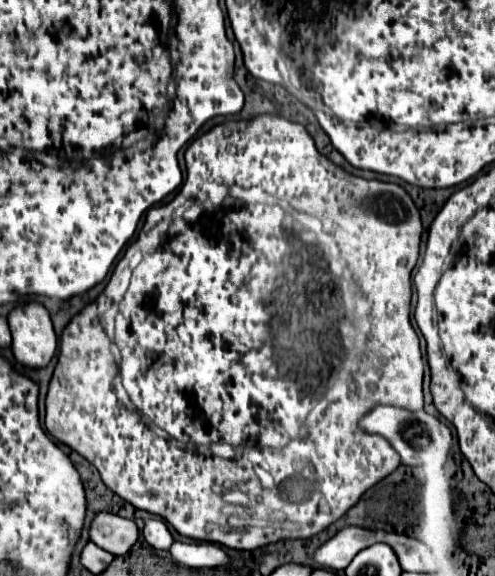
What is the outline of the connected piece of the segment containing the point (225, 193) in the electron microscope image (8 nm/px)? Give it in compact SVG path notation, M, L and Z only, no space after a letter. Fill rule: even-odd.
M262 113L262 115L256 115L254 119L248 119L248 121L228 121L228 123L220 123L220 125L216 125L216 127L212 127L208 133L204 133L202 137L198 137L196 141L192 141L192 145L190 145L190 147L186 149L186 153L184 153L184 159L186 162L187 175L183 185L180 188L182 190L178 191L177 195L171 202L165 205L154 206L148 210L143 228L139 232L137 239L128 246L124 256L113 269L113 274L111 274L110 281L106 285L102 295L100 295L100 297L98 297L94 303L86 305L86 307L84 307L84 309L82 309L78 315L74 315L74 317L72 317L72 321L70 321L70 323L64 327L62 337L60 337L60 343L58 343L58 347L60 347L58 363L56 363L54 375L52 375L52 379L50 379L48 397L46 397L46 431L48 431L48 433L54 437L54 439L58 439L60 443L64 443L64 445L68 445L70 449L74 449L76 453L80 453L84 459L88 459L88 461L90 461L90 463L92 463L92 465L98 469L98 473L100 473L100 477L102 477L104 485L106 485L110 491L114 491L118 497L122 497L124 501L128 501L128 503L130 503L130 505L134 505L136 509L142 509L142 511L148 511L148 513L152 513L152 515L162 517L166 523L170 523L170 525L172 525L172 527L174 527L174 529L176 529L180 535L184 535L184 537L190 537L190 539L196 539L196 541L212 541L212 543L220 543L220 545L224 545L224 547L230 547L230 549L242 549L242 551L254 551L254 549L258 549L258 547L264 547L264 545L270 545L270 543L276 543L276 541L284 541L284 539L310 539L310 537L318 535L320 531L324 531L324 529L326 529L328 525L332 525L334 521L338 521L338 519L340 519L340 517L342 517L342 515L344 515L344 513L346 513L350 507L354 507L354 505L360 501L360 497L362 497L362 495L364 495L368 489L372 489L372 487L374 487L378 481L382 481L386 475L390 475L390 473L392 473L392 471L394 471L394 469L400 465L398 453L394 451L394 447L390 447L390 443L388 443L386 439L382 439L380 435L370 435L370 433L366 433L366 431L362 431L362 429L358 427L360 417L362 417L366 411L374 409L374 405L392 405L392 407L402 407L402 409L410 409L410 411L420 411L420 409L424 407L422 385L425 362L420 350L418 335L416 335L416 331L412 329L412 325L410 325L410 297L412 297L410 273L412 273L412 269L414 269L414 265L416 265L416 261L418 261L418 249L420 249L420 237L422 237L422 221L420 221L420 211L416 209L414 201L410 199L410 195L408 195L408 193L406 193L406 191L404 191L400 185L396 185L396 183L384 183L384 181L366 181L366 179L362 179L362 177L352 177L352 175L350 175L350 173L346 173L342 167L334 165L330 159L326 159L326 157L324 157L324 155L322 155L322 153L316 149L314 139L310 137L310 133L308 133L308 131L306 131L306 129L304 129L300 123L292 123L292 121L284 119L284 117L282 117L282 115L278 115L278 113ZM280 261L282 261L282 265L280 267L275 267L274 262ZM114 302L120 302L120 313L116 315L116 329L114 329L114 343L116 343L116 347L120 349L120 365L116 365L116 361L112 359L112 355L110 355L110 339L106 337L106 333L104 333L104 329L102 329L102 325L100 325L100 315L102 315L102 313L106 313L106 311L113 306ZM116 373L120 373L120 377L122 377L122 385L124 385L126 393L130 395L132 403L136 405L136 413L138 413L140 417L142 417L142 415L146 415L148 419L152 419L152 423L154 423L154 425L158 425L160 429L164 429L164 431L168 433L169 438L174 438L184 443L183 447L174 447L174 443L172 443L172 441L162 439L162 437L156 437L156 433L152 433L152 431L150 431L150 429L148 429L144 423L138 423L138 415L134 415L134 411L126 411L126 409L124 409L124 407L118 403L118 399L116 399L116 395L114 395L114 391L112 391L112 379L116 377ZM304 421L306 421L306 429L302 431L302 435L298 435L298 433L300 433L300 427L304 425ZM210 441L226 441L226 443L228 443L228 445L232 445L234 449L240 449L240 447L244 445L242 447L242 451L245 452L249 447L250 454L248 454L246 458L237 457L235 464L232 464L232 460L223 459L217 459L216 464L214 461L212 461L212 459L206 459L206 457L202 457L202 455L192 453L193 444L208 445ZM252 479L254 479L254 485L252 485L252 487L262 487L262 489L264 489L264 497L274 497L276 509L282 509L282 511L272 511L272 515L270 515L272 521L262 519L262 517L256 517L256 515L250 511L252 499L250 499L250 495L246 493L246 487L250 485L250 481L252 481ZM220 515L224 515L224 517L226 517L228 527L222 527L222 523L218 523L218 521L220 521Z

